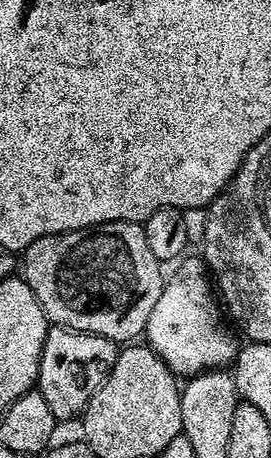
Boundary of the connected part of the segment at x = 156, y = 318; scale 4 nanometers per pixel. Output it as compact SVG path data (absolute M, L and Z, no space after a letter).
M188 255L179 265L177 274L163 284L160 300L152 309L144 335L148 337L147 344L175 376L193 377L203 371L219 370L233 364L238 344L222 319L223 312L205 262L199 256Z

